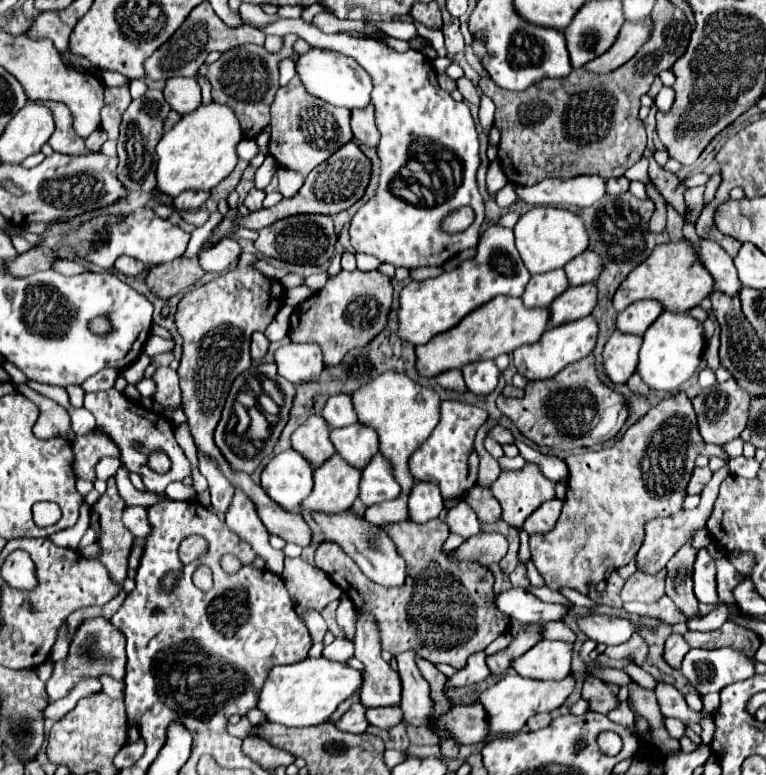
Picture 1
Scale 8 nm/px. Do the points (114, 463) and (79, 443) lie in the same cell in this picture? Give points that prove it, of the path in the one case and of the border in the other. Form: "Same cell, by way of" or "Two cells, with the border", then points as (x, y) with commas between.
Two cells, with the border (97, 480), (95, 473), (95, 465), (100, 461), (100, 459), (103, 457), (119, 458)

